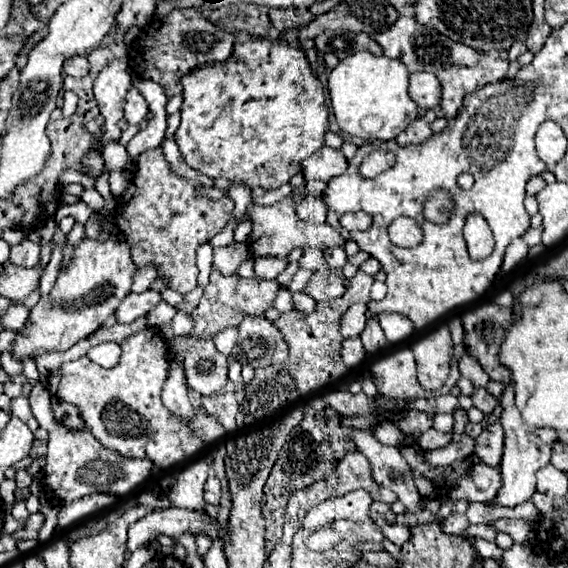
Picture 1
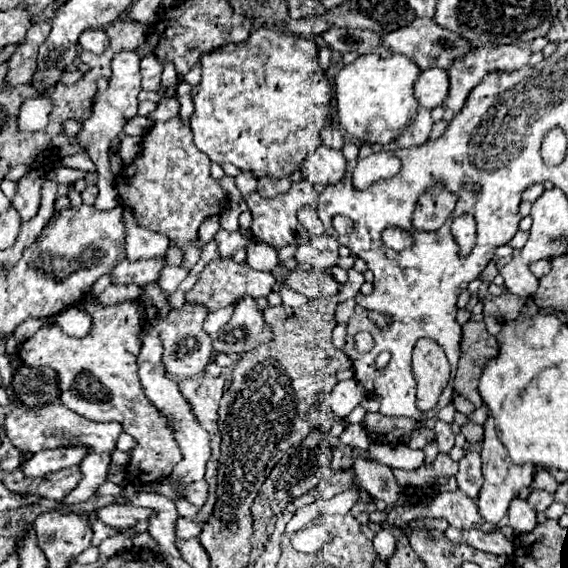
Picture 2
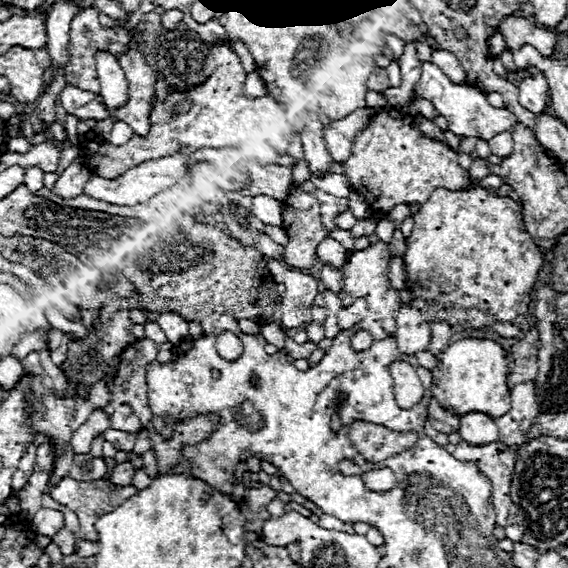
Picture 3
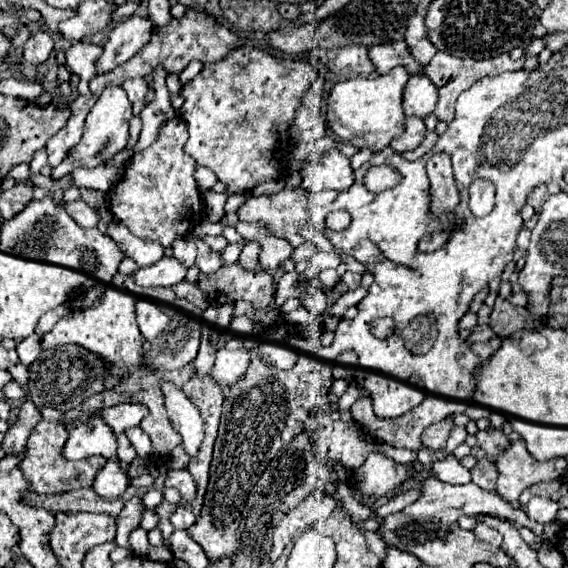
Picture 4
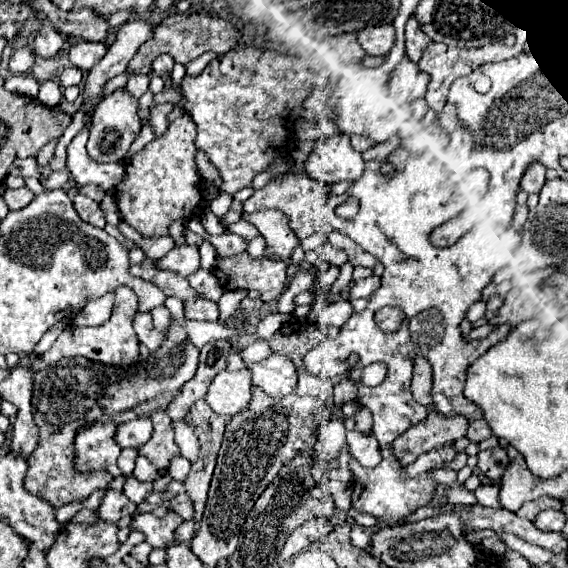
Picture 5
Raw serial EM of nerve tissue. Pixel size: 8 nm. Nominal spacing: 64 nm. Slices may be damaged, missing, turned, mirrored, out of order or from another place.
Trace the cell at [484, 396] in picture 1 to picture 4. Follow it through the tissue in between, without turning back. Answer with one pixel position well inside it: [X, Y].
[493, 442]

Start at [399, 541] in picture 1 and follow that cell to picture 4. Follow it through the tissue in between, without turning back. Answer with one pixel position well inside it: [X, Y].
[402, 564]

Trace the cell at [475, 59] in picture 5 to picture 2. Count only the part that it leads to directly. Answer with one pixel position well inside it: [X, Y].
[465, 74]

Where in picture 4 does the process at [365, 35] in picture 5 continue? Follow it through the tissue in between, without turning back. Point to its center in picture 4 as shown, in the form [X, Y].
[386, 56]

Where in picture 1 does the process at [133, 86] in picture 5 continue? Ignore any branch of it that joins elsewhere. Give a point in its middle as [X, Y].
[137, 109]

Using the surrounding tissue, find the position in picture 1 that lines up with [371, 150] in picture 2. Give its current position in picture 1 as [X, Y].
[370, 145]

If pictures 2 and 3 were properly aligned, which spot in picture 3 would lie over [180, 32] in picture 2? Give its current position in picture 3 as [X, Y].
[542, 181]

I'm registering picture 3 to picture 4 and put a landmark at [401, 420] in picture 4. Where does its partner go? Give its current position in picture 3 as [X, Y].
[139, 386]

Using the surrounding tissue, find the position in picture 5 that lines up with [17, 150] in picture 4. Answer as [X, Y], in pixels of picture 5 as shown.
[24, 147]

